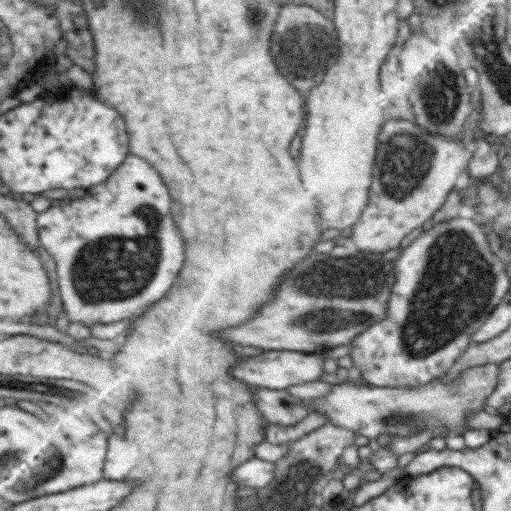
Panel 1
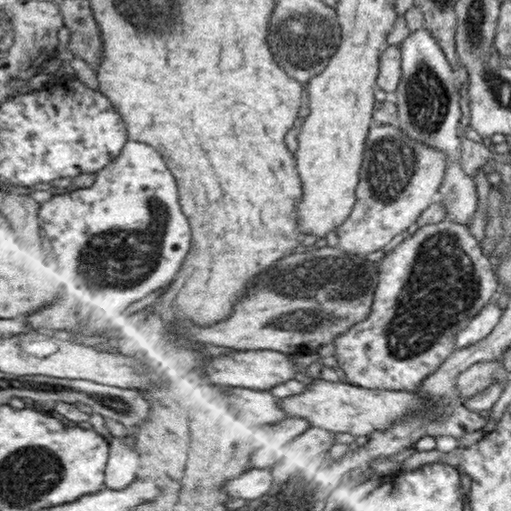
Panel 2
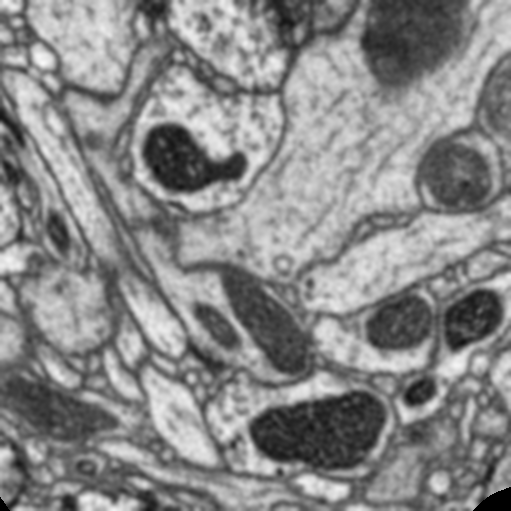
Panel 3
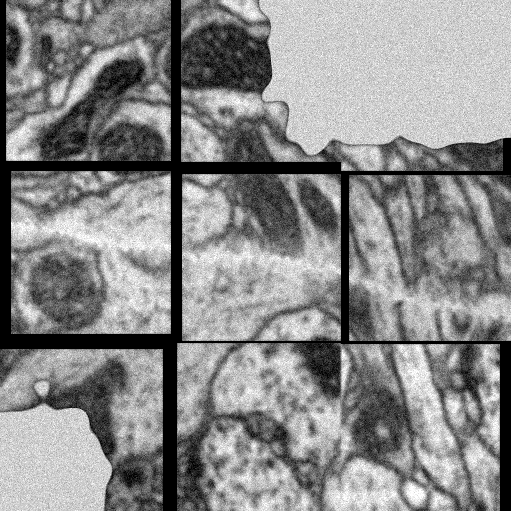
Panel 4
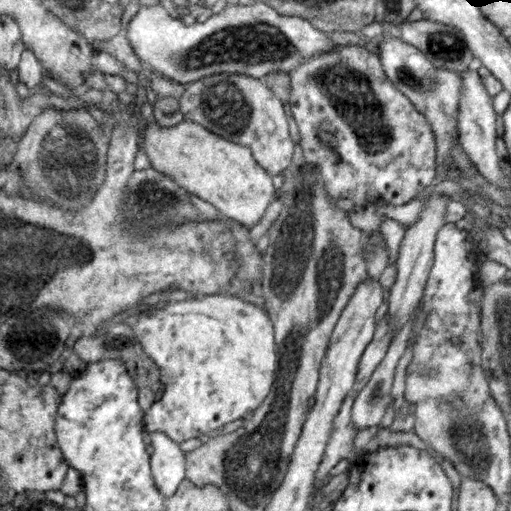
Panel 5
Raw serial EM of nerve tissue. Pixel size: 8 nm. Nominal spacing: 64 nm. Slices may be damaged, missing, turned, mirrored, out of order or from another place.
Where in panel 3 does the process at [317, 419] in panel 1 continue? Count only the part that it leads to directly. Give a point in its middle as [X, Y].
[125, 385]

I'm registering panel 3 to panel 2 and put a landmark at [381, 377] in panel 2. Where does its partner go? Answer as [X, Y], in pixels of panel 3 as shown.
[229, 437]

